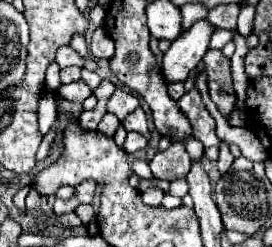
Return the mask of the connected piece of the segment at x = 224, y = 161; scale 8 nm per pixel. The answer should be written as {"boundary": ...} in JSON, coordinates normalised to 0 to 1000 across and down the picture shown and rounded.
{"boundary":[[[820,575],[820,583],[813,583],[813,599],[805,599],[805,648],[798,648],[809,704],[838,696],[860,648],[864,636],[846,615],[842,587]]]}

